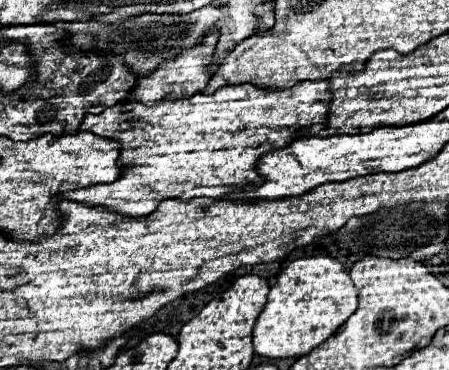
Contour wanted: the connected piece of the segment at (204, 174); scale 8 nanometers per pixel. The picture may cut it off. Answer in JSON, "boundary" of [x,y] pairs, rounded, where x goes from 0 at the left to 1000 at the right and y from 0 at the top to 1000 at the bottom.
{"boundary":[[[675,219],[675,224],[661,224],[657,235],[639,241],[639,246],[577,246],[577,238],[559,227],[537,230],[506,230],[506,235],[492,235],[483,241],[483,251],[474,257],[434,257],[425,268],[399,268],[399,273],[354,273],[345,284],[318,284],[318,278],[301,278],[292,300],[269,300],[274,278],[265,278],[265,289],[247,289],[238,300],[229,300],[229,311],[194,311],[194,322],[185,327],[185,343],[180,354],[203,354],[212,365],[225,365],[225,370],[247,370],[256,381],[269,386],[274,397],[274,419],[265,430],[274,430],[274,473],[247,495],[247,500],[207,500],[198,511],[171,511],[171,516],[154,516],[154,522],[140,522],[136,532],[140,538],[163,538],[163,543],[176,543],[176,549],[194,549],[194,554],[229,554],[238,559],[243,570],[261,570],[261,576],[274,576],[274,581],[292,581],[292,586],[323,586],[332,576],[345,570],[345,559],[367,543],[367,538],[408,538],[408,543],[421,543],[421,538],[434,538],[434,532],[501,532],[506,522],[514,516],[537,516],[546,505],[577,505],[586,495],[586,478],[577,473],[572,462],[572,435],[599,414],[599,408],[612,408],[612,403],[630,403],[639,397],[648,381],[657,381],[675,349],[688,354],[688,343],[697,332],[728,332],[728,305],[733,305],[733,278],[737,278],[742,257],[737,257],[737,230],[733,219]]]}

